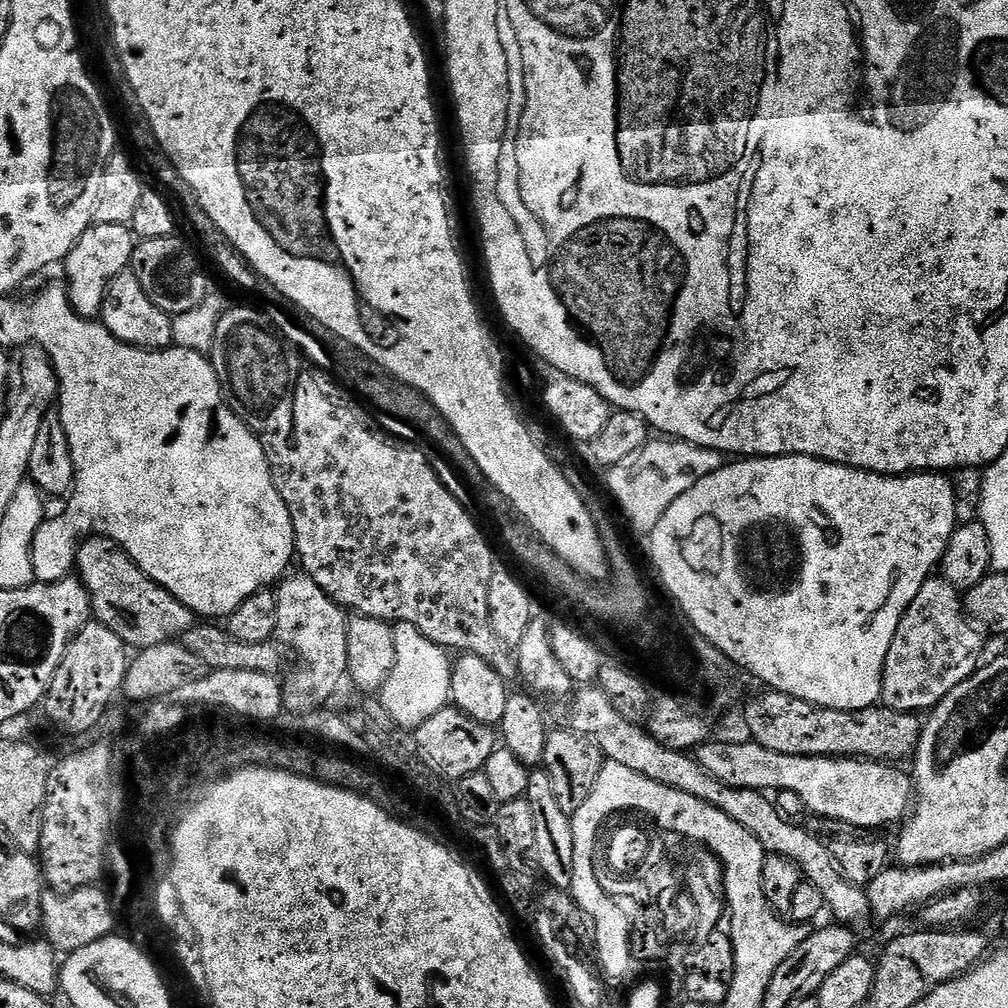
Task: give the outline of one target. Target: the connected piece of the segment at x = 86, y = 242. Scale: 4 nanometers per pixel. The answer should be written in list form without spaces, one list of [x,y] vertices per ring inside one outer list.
[[[93,223],[92,227],[84,231],[82,238],[72,247],[63,265],[64,272],[68,275],[68,280],[66,279],[68,300],[79,316],[96,318],[103,313],[104,299],[110,282],[131,265],[132,251],[136,246],[137,241],[132,235],[131,227],[127,224],[106,226]]]

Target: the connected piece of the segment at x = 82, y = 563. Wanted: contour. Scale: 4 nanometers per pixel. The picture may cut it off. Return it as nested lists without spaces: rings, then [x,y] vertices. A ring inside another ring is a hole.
[[[92,534],[85,540],[88,541],[85,544],[83,541],[76,549],[74,568],[88,592],[92,616],[114,630],[129,649],[139,650],[175,641],[197,623],[196,613],[174,598],[174,594],[167,592],[161,584],[150,579],[109,536]]]

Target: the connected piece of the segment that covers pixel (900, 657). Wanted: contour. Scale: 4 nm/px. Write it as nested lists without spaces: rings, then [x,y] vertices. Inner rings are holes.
[[[929,578],[922,590],[918,590],[914,602],[910,602],[906,614],[902,614],[902,622],[898,622],[894,642],[890,642],[890,654],[886,654],[880,691],[883,707],[893,708],[895,712],[924,714],[942,703],[946,694],[954,690],[954,686],[966,682],[966,678],[970,678],[981,668],[985,659],[983,635],[985,633],[964,611],[961,589],[955,588],[949,580]]]

